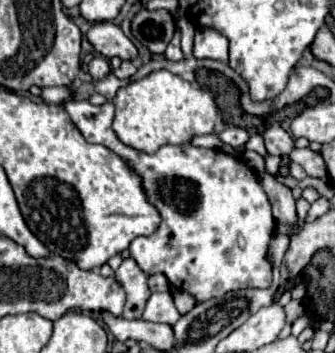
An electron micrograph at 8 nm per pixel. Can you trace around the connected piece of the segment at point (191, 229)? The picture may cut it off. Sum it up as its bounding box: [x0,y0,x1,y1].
[64,101,276,303]

